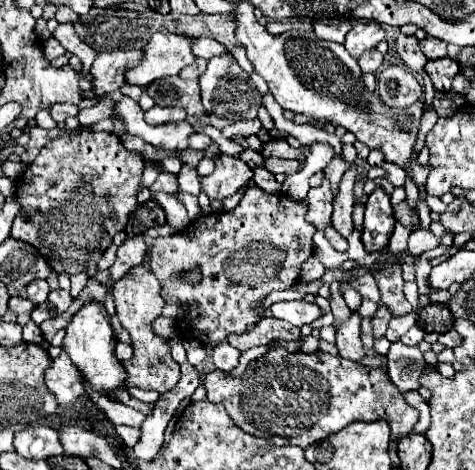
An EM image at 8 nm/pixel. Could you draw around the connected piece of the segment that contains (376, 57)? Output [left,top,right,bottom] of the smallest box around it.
[358,50,384,74]

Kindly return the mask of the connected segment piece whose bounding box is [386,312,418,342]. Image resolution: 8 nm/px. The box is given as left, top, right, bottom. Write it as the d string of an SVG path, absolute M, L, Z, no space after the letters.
M410 312L410 314L404 314L400 318L392 318L390 324L388 324L388 330L386 330L386 338L390 342L396 342L402 334L406 334L414 324L418 322L418 314L416 312Z

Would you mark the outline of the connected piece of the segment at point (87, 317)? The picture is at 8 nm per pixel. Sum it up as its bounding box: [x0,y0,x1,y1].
[62,302,128,400]

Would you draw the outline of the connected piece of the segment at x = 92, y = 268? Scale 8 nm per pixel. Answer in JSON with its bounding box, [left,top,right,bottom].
[12,128,144,282]

